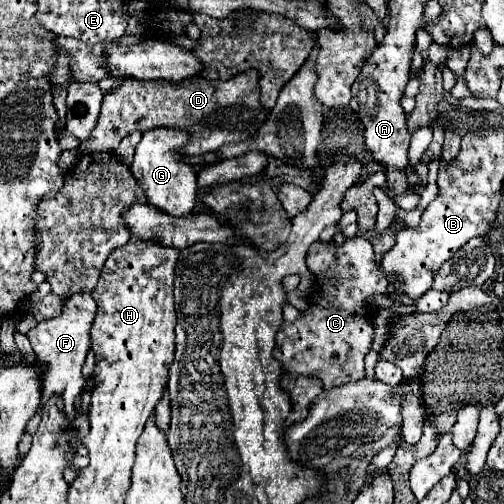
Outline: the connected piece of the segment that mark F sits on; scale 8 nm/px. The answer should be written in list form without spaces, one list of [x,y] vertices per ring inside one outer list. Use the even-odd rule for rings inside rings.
[[[78,292],[78,294],[72,294],[66,300],[64,312],[58,318],[44,320],[44,322],[40,322],[36,328],[32,328],[28,332],[28,338],[30,338],[34,354],[36,354],[36,362],[44,364],[44,372],[42,372],[42,402],[40,402],[40,406],[44,406],[44,402],[48,402],[52,396],[60,396],[62,402],[64,402],[64,414],[66,414],[68,420],[74,418],[74,402],[76,402],[76,398],[88,386],[86,378],[82,376],[82,364],[84,364],[86,352],[90,348],[90,328],[92,328],[94,316],[96,316],[96,302],[94,302],[94,298],[88,292]]]

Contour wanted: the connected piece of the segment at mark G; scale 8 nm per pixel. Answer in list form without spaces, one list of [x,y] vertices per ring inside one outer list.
[[[170,128],[148,130],[142,134],[142,140],[136,146],[134,162],[130,164],[134,178],[138,180],[140,188],[146,194],[146,202],[170,216],[190,216],[196,204],[196,188],[198,188],[196,172],[190,164],[180,162],[182,156],[176,152],[186,142],[188,134],[184,134],[182,130],[170,130]]]

